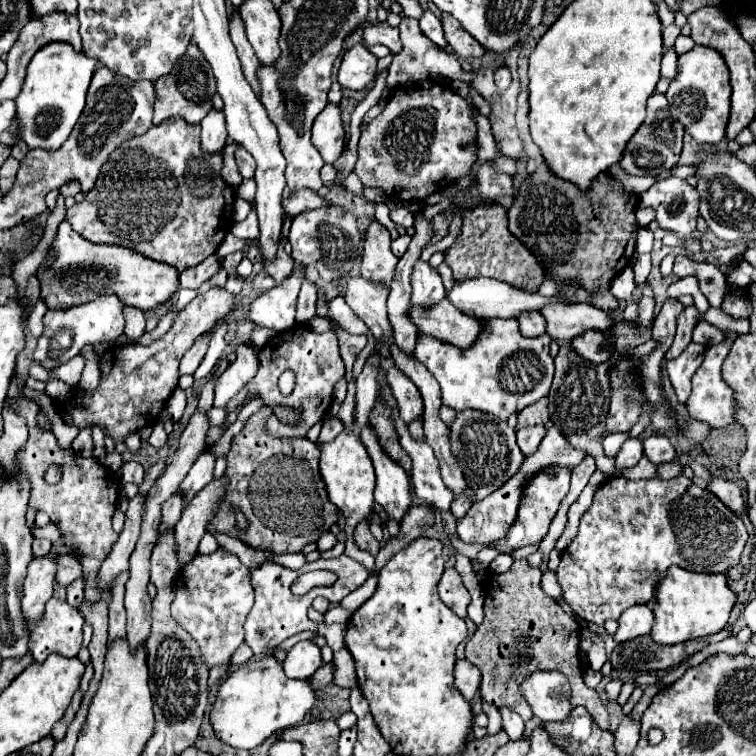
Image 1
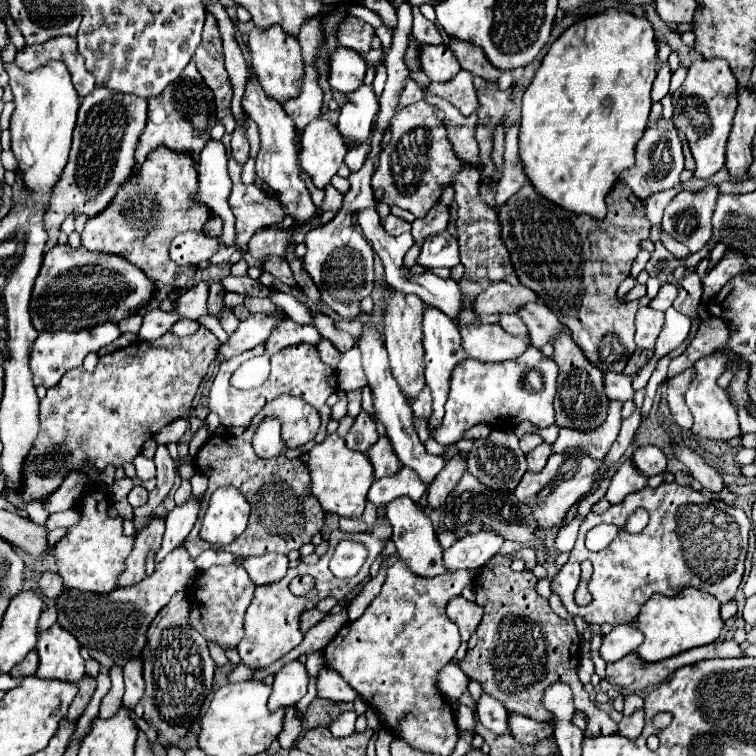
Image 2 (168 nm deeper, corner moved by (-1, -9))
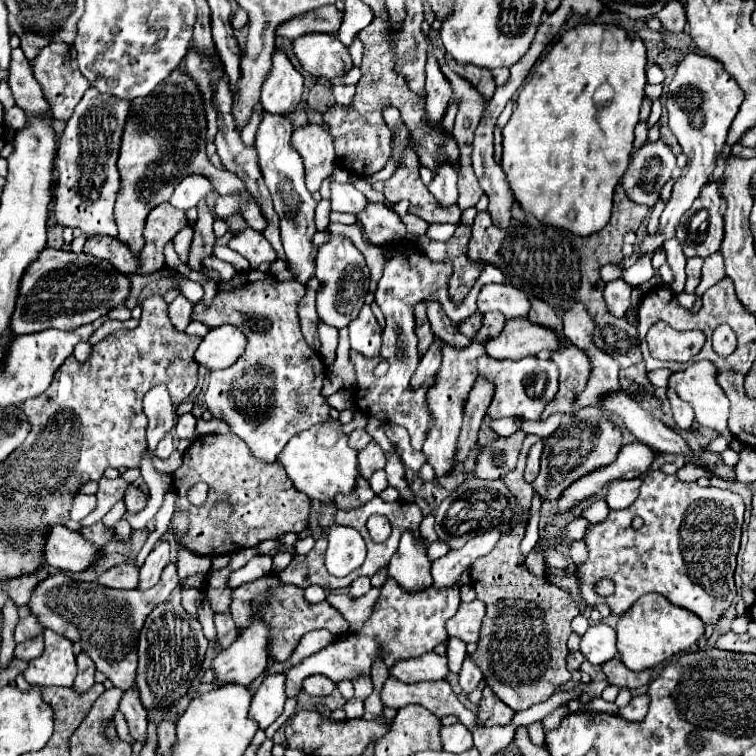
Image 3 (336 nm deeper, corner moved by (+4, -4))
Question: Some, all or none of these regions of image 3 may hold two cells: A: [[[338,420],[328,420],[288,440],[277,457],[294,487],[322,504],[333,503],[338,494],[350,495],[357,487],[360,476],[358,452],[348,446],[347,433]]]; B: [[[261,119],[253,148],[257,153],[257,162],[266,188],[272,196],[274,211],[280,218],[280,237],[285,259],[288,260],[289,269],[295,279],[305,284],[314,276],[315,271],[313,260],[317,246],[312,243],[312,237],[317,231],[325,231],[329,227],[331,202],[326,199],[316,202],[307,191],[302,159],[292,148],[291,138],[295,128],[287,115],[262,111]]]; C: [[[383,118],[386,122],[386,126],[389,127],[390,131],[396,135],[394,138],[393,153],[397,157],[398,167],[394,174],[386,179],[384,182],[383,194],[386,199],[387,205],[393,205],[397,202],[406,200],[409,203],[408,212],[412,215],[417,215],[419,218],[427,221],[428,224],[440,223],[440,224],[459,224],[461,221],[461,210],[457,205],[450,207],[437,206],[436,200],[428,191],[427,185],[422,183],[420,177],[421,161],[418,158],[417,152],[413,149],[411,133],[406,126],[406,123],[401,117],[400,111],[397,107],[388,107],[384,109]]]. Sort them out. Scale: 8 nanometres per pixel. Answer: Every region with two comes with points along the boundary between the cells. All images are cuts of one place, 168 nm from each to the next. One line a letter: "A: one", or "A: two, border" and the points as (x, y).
A: one
B: two, border (317, 202), (314, 209), (314, 224), (317, 230)
C: one

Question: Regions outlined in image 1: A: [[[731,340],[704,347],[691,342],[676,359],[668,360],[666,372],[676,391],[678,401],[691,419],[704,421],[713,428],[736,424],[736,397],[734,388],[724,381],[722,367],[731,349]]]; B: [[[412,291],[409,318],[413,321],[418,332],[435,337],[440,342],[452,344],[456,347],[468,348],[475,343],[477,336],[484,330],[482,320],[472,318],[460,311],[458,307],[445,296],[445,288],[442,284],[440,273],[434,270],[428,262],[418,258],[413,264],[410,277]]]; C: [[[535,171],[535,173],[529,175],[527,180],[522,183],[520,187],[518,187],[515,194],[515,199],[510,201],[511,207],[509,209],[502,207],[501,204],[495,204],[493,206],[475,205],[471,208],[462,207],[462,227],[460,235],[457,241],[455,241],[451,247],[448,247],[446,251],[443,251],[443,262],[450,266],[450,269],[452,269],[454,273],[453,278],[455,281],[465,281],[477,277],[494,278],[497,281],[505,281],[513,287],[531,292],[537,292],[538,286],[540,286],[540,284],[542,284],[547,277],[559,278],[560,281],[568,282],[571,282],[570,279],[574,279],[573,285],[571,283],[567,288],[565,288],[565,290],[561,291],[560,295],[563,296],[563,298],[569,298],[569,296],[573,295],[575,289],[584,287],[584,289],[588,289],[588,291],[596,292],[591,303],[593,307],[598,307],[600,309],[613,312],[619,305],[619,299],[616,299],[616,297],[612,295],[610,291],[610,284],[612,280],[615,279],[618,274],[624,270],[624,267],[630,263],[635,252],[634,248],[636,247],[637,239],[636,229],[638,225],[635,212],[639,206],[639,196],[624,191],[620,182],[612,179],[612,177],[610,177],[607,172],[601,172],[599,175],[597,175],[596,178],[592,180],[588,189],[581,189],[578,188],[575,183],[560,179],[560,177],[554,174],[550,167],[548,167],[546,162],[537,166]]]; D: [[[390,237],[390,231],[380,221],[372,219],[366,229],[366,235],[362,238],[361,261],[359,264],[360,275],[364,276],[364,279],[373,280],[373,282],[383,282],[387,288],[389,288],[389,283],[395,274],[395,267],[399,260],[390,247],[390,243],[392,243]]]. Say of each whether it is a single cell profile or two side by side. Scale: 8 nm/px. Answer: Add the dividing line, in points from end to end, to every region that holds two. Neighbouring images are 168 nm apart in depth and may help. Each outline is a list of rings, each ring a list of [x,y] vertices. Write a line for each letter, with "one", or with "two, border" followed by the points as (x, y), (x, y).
A: two, border (705, 347), (702, 362), (691, 376), (690, 391), (683, 406)
B: two, border (445, 298), (431, 305), (411, 304)
C: two, border (507, 209), (508, 229), (534, 253), (548, 273), (548, 276)
D: one

